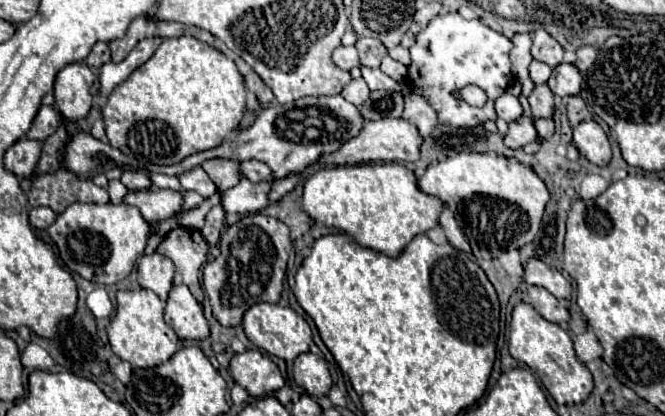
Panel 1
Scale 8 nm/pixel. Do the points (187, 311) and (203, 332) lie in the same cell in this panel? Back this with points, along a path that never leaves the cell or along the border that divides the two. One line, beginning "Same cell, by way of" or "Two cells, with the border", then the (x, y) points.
Same cell, by way of (195, 333)

